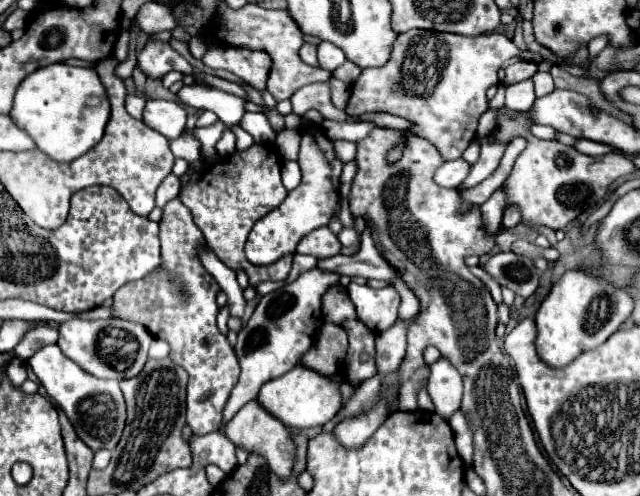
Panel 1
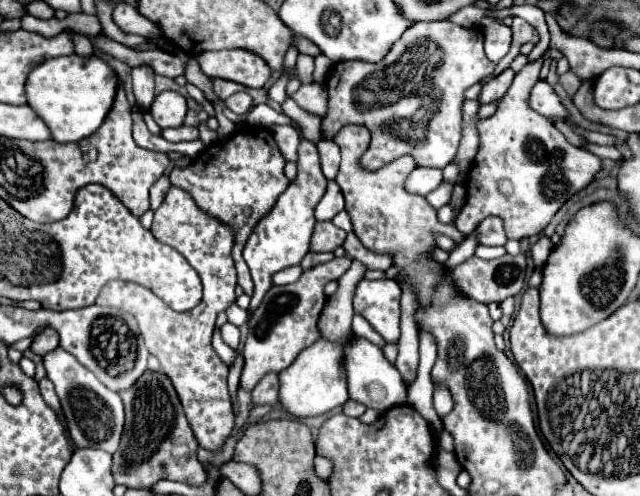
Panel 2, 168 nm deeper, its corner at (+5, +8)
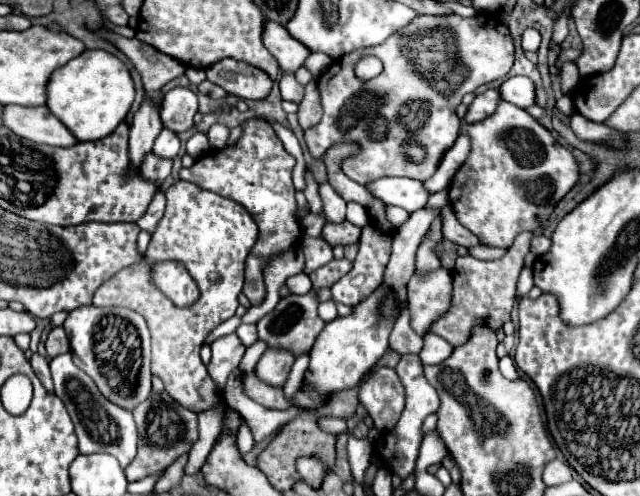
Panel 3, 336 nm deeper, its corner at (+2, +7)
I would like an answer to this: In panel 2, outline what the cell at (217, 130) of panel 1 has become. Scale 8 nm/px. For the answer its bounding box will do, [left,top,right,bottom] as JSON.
[159,126,199,142]

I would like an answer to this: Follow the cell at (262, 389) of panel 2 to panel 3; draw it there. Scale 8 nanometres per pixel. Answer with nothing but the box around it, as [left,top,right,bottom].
[254,349,294,387]

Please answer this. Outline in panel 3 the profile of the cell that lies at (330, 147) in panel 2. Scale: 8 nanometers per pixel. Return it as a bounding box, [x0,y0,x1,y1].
[320,181,346,223]

